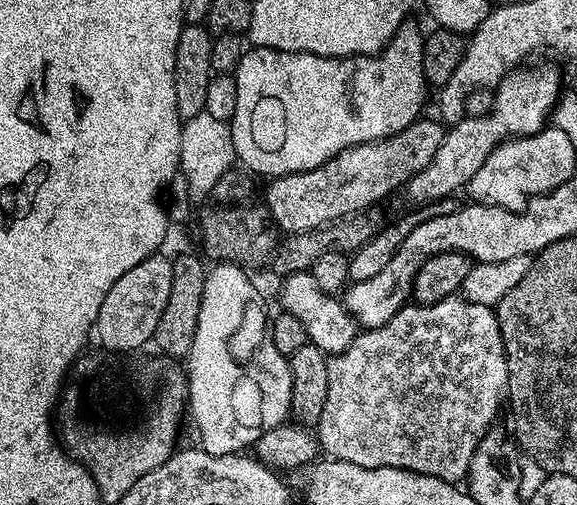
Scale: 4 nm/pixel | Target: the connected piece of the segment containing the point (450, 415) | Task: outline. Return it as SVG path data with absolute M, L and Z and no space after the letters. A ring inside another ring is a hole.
M451 295L443 302L434 304L417 304L399 309L395 318L391 318L383 326L362 331L353 345L347 350L328 357L327 366L327 400L323 406L323 414L315 425L319 448L326 457L343 462L351 462L364 468L402 468L408 472L427 474L431 478L439 478L450 482L461 482L466 479L469 463L477 449L477 443L494 427L493 419L497 416L497 407L502 407L507 396L509 375L505 361L505 347L501 341L501 331L496 311L490 305L476 304L464 298Z

